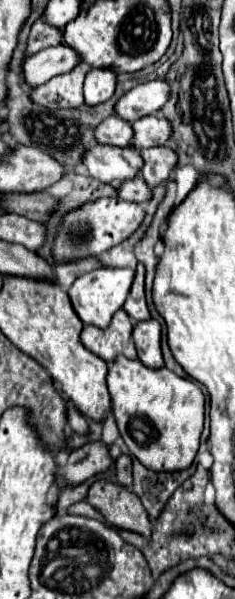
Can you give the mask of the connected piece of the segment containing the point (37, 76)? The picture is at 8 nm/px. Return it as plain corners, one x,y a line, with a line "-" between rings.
68,45
48,47
26,59
24,79
32,87
38,87
60,73
70,73
80,63
80,55
76,55
76,51
72,51

